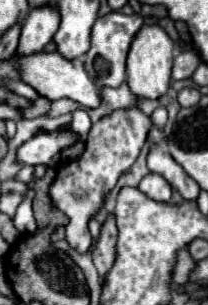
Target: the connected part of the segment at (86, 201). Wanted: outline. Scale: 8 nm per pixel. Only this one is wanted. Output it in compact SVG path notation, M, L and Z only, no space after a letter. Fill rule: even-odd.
M139 107L117 109L111 115L99 119L91 127L87 147L79 159L65 161L63 165L59 165L57 177L51 185L49 195L53 199L53 205L69 217L67 241L79 253L89 251L91 241L93 241L87 229L87 221L99 211L105 195L115 187L119 175L125 173L135 163L147 139L149 129L151 129L151 117L145 115Z

